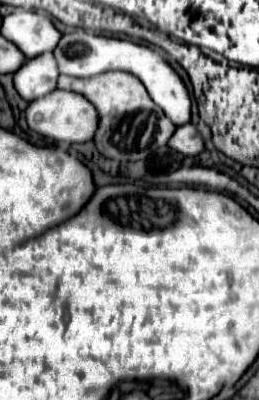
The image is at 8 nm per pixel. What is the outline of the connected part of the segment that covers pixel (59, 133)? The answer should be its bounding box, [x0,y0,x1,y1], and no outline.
[26,89,98,143]

